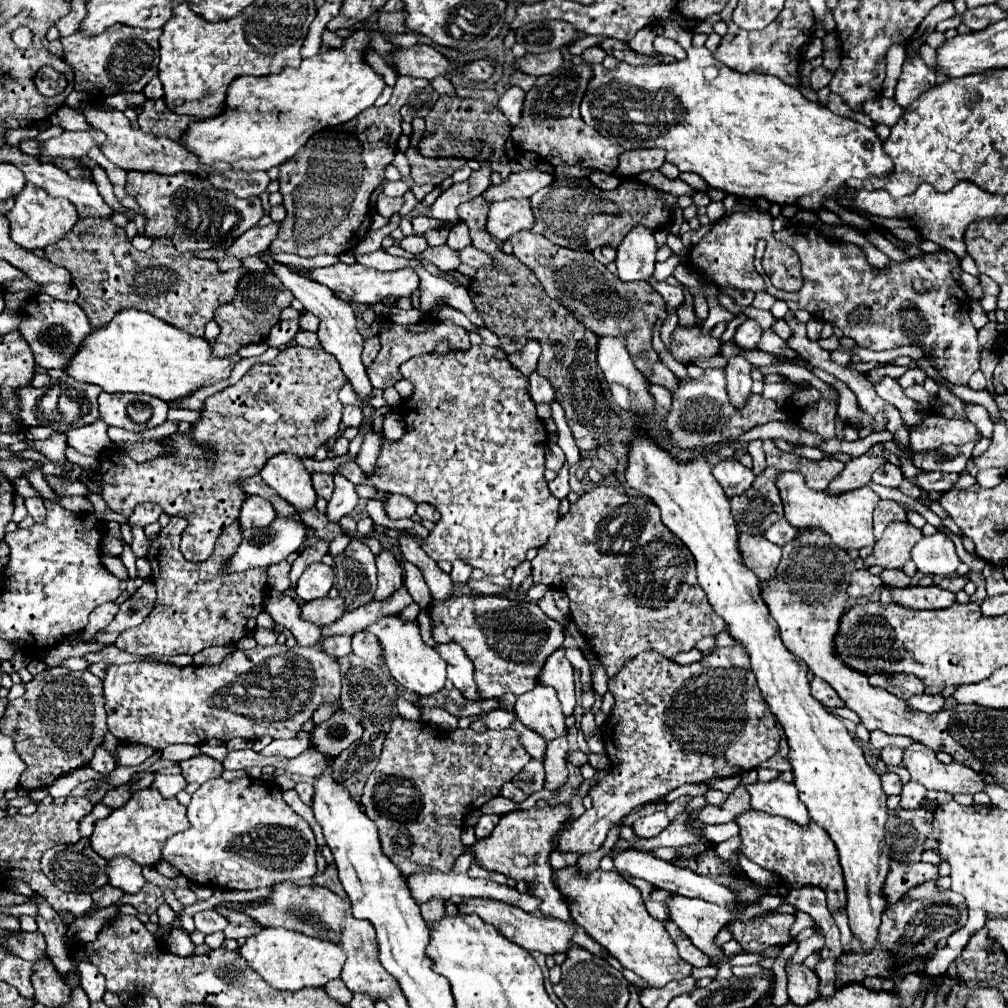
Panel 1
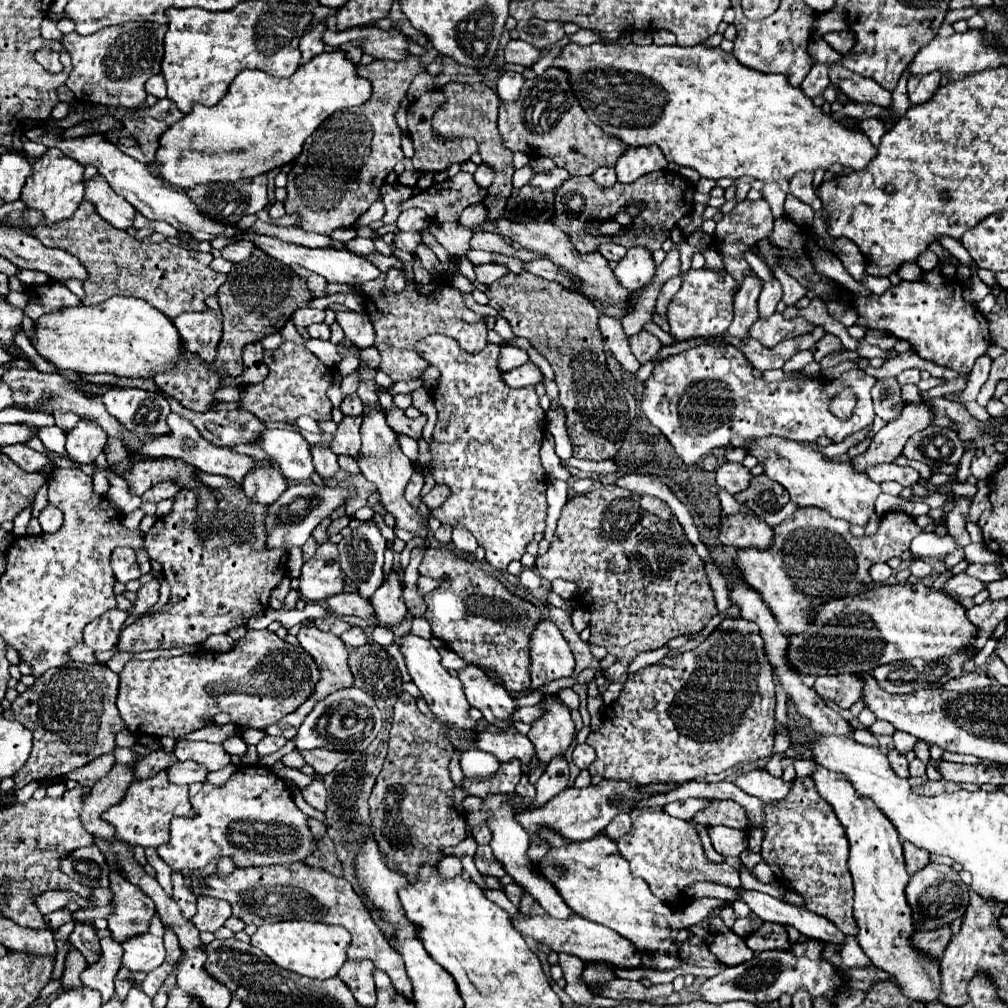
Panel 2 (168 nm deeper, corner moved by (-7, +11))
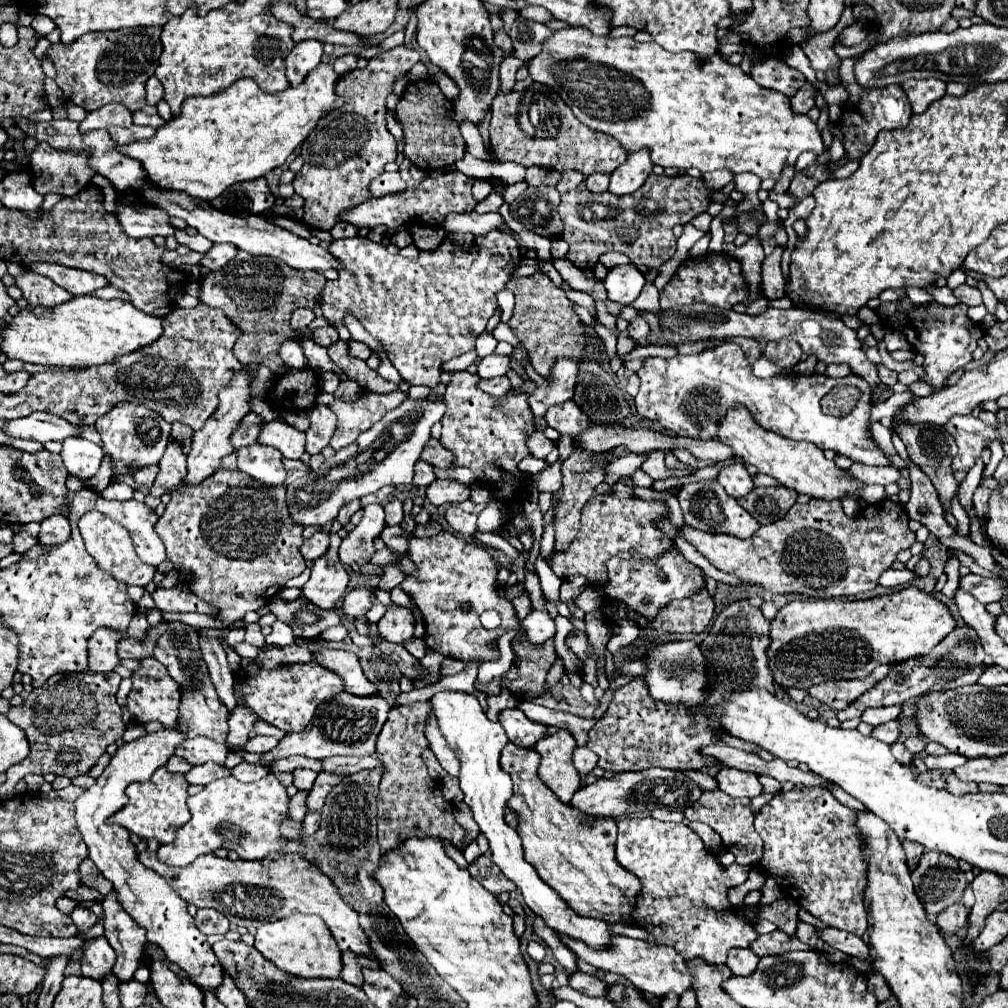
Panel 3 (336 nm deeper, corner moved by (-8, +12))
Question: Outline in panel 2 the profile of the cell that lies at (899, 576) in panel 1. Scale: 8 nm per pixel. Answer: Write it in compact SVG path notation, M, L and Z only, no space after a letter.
M911 560L909 570L911 570L913 576L917 576L917 578L925 578L925 576L931 572L931 566L929 566L927 562L923 562L923 560Z

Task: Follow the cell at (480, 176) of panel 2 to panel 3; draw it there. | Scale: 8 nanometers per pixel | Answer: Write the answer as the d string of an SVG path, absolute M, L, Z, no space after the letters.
M476 179L476 181L474 181L472 195L474 195L478 201L482 201L484 197L488 197L490 193L492 193L492 185L490 185L490 181L486 181L486 179Z

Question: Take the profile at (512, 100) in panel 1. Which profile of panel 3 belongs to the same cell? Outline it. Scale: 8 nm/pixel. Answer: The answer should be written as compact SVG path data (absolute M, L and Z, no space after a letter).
M506 57L500 65L500 85L502 85L502 95L506 95L508 91L514 89L514 83L516 83L516 71L522 67L524 63L516 57Z

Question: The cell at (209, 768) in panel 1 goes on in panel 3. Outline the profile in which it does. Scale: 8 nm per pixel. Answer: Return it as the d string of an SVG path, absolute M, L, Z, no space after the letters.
M208 737L186 739L182 743L182 747L176 747L176 755L186 759L192 765L202 765L202 763L208 763L208 761L224 765L226 753L228 753L226 745L220 745L220 743L216 743Z

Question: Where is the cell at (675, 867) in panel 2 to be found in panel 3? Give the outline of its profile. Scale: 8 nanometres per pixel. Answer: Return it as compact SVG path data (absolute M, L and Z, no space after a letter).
M652 817L644 819L620 819L618 821L618 841L616 841L616 859L618 863L632 871L642 881L642 891L638 895L636 911L632 917L638 927L650 931L652 943L664 943L674 947L684 959L702 957L712 965L726 963L726 953L732 947L750 947L750 943L758 937L752 929L750 921L738 917L734 911L730 913L730 903L726 899L726 891L746 881L750 867L742 867L732 863L724 867L718 861L716 853L706 851L702 839L684 823L664 823Z

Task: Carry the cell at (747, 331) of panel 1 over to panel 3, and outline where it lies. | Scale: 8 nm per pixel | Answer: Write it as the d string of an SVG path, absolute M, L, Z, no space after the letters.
M776 247L772 255L768 255L762 263L762 293L766 299L782 299L786 295L786 283L780 271L780 257L782 249Z

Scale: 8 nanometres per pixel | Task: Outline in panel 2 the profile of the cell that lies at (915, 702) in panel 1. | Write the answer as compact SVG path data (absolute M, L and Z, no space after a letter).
M963 674L951 682L947 682L943 688L945 691L954 692L971 692L971 690L977 690L977 688L985 688L991 684L991 678L985 676L985 674Z

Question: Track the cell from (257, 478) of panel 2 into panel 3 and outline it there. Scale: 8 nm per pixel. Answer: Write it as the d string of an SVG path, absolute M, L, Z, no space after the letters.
M260 443L238 449L238 469L264 485L284 485L286 479L282 453Z

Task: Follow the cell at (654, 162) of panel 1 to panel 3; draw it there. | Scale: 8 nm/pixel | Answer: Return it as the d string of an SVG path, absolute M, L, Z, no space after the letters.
M648 149L630 153L628 159L610 175L608 191L612 191L614 195L628 195L638 191L638 187L644 185L644 181L652 173L652 167L654 163L648 155Z

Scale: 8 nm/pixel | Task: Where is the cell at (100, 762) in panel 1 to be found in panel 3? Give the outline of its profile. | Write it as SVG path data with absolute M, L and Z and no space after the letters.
M112 891L102 901L104 907L104 937L116 951L118 959L112 973L120 983L126 983L134 977L134 971L140 967L144 953L144 927L136 927L136 921L120 907L116 893Z

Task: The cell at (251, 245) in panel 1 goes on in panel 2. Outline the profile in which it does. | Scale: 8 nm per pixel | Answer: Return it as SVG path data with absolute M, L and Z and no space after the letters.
M237 240L237 242L231 242L227 244L223 250L221 250L221 256L233 264L245 260L251 256L251 252L255 250L253 244L247 244L247 240Z

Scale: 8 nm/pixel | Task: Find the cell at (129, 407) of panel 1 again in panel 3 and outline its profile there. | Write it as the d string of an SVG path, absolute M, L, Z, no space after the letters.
M132 401L118 403L116 407L112 407L108 415L102 415L96 421L96 429L102 435L104 451L112 455L116 463L114 475L124 475L124 473L134 475L134 469L158 463L166 451L170 437L170 423L166 423L160 415L156 415L156 411L136 405Z

